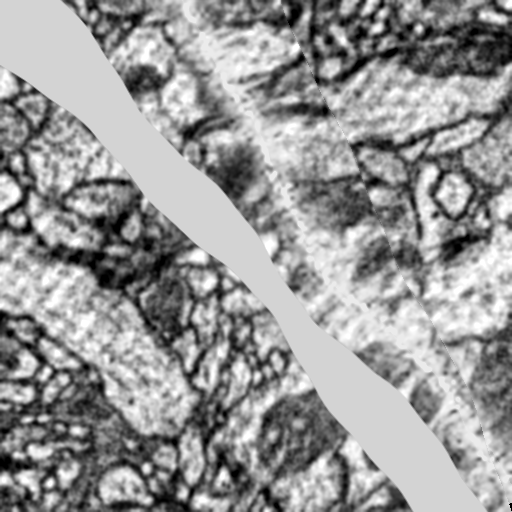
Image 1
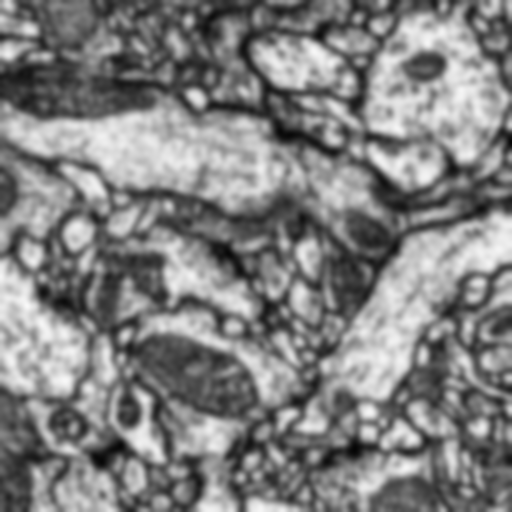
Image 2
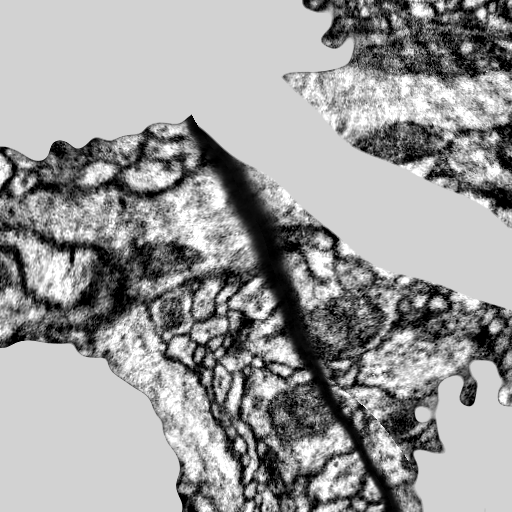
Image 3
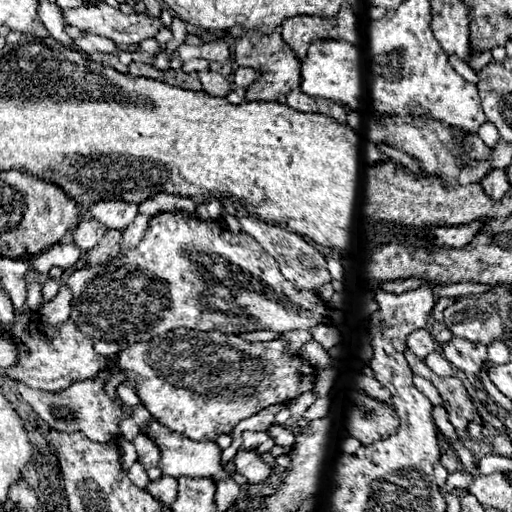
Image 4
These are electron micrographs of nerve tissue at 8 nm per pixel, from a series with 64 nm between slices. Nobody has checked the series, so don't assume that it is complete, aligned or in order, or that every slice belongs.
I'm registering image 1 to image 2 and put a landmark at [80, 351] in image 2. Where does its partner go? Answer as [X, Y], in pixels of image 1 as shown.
[427, 293]

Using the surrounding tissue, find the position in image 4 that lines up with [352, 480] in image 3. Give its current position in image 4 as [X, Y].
[164, 454]

